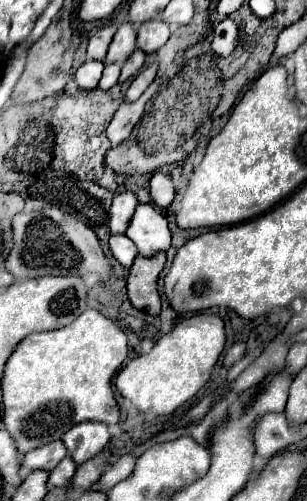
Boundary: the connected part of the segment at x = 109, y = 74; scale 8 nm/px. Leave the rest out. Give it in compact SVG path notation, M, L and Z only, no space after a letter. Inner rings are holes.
M105 63L105 71L103 71L103 77L99 81L99 87L101 89L113 87L119 79L119 71L121 71L121 63Z

